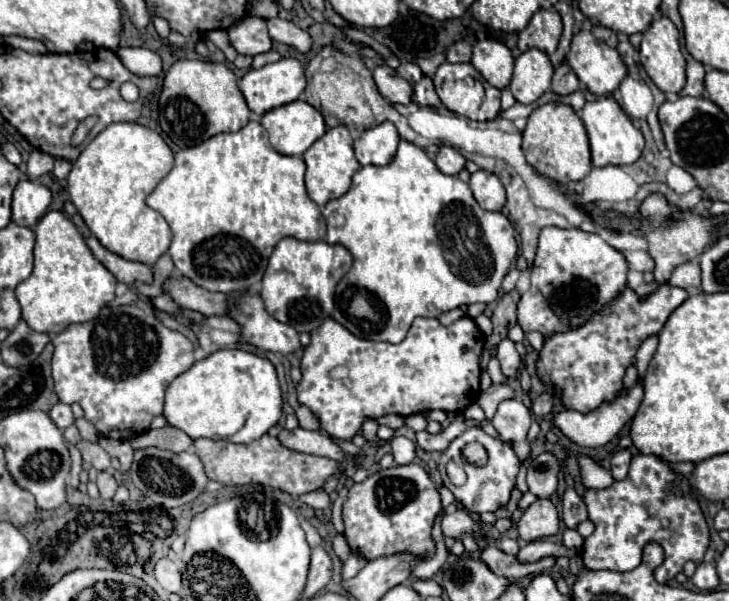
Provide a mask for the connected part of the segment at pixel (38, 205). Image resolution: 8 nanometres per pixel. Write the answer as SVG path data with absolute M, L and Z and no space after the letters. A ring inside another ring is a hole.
M27 175L17 183L13 191L13 221L17 225L35 227L37 221L45 215L53 195L49 187L39 181L31 181Z

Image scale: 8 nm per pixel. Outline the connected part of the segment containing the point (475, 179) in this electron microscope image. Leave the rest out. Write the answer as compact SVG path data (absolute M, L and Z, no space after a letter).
M479 169L479 171L471 173L469 187L471 187L477 203L485 211L501 211L503 209L503 205L505 205L505 187L501 187L501 181L497 179L497 175Z

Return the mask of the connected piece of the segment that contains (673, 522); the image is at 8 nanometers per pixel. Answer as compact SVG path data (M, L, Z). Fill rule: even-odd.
M637 453L631 459L629 475L621 481L613 481L611 487L605 489L587 489L583 497L587 505L589 519L595 525L593 535L589 535L581 545L581 559L587 569L609 569L609 571L631 571L639 565L643 545L649 541L657 541L665 551L665 561L661 567L655 569L655 579L659 583L667 583L673 579L687 561L701 563L703 555L709 547L709 527L703 517L703 511L693 497L693 487L687 477L671 473L671 467L657 455L643 455Z

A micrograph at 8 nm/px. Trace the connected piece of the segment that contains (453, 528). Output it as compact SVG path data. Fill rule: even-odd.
M455 511L441 519L441 529L445 537L459 539L461 533L481 533L481 523L477 523L467 511Z

